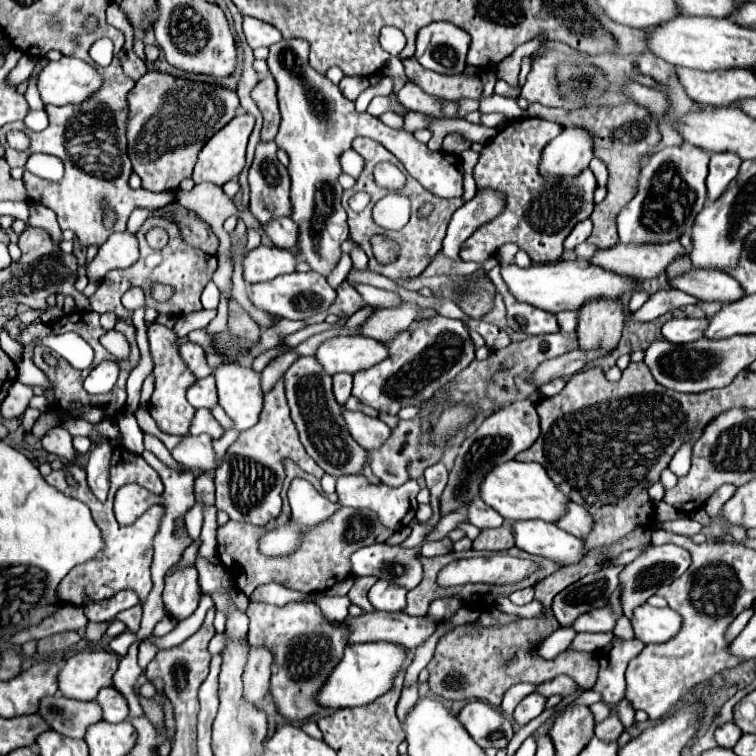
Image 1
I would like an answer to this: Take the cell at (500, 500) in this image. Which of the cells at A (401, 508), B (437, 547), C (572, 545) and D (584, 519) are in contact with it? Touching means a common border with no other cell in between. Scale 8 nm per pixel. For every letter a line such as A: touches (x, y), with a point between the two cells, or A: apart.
A: apart
B: apart
C: touches (534, 518)
D: touches (564, 511)

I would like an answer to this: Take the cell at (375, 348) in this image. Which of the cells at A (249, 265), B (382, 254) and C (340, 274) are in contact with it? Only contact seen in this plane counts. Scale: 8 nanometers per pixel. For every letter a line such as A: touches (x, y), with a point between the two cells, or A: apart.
A: apart
B: apart
C: apart

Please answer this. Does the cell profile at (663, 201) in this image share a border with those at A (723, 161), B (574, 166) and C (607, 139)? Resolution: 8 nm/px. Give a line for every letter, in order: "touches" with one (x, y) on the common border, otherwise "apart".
A: touches (706, 178)
B: apart
C: touches (631, 196)

